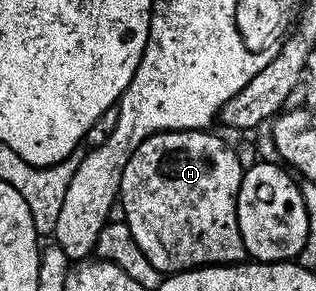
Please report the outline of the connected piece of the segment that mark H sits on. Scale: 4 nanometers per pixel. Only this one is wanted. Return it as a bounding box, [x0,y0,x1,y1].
[118,130,248,274]

